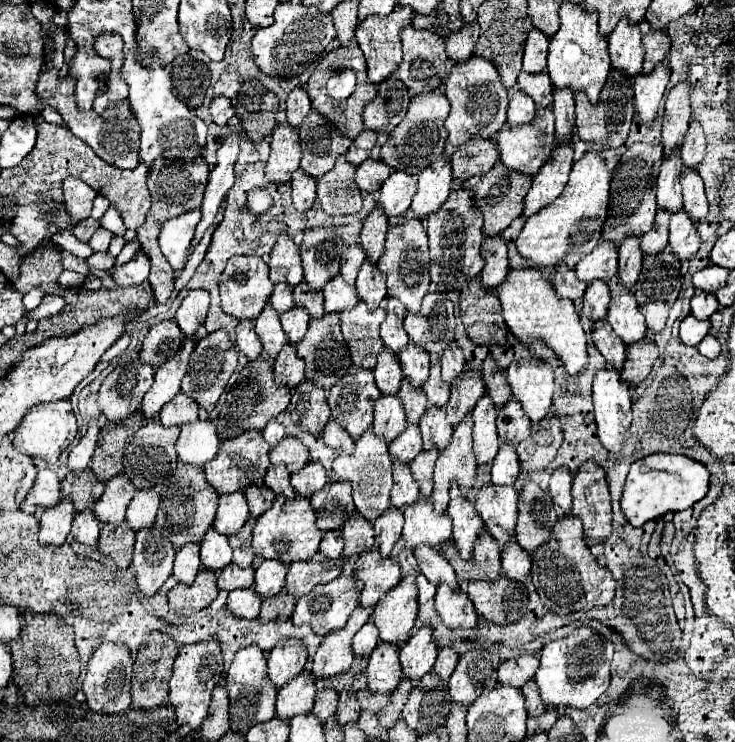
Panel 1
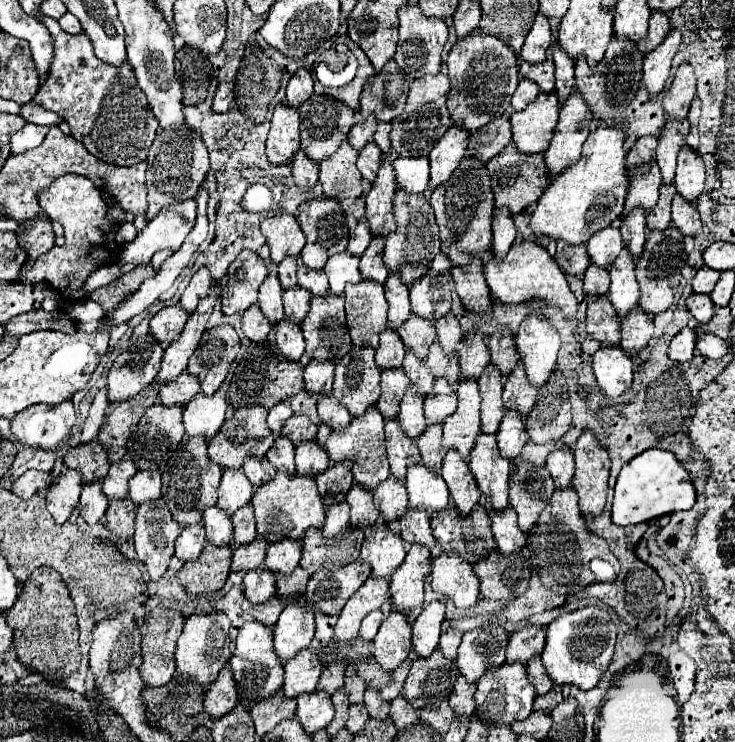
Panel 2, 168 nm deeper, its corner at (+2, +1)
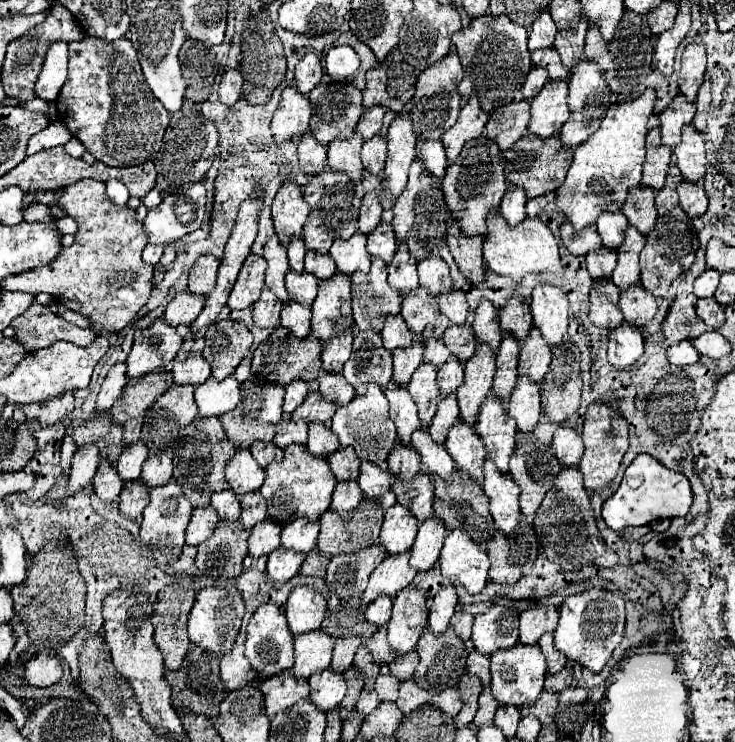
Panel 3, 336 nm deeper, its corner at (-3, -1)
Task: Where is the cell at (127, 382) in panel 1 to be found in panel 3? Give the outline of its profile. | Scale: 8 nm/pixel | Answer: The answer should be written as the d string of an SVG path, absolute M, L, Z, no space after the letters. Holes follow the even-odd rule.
M157 319L147 329L137 329L125 361L127 379L141 379L159 367L167 367L175 359L181 343L183 339L177 335L177 329L163 323L163 319Z

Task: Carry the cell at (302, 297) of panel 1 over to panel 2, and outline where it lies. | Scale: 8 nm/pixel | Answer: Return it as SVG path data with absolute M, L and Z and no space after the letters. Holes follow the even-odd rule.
M304 263L298 265L298 285L308 289L312 295L324 295L328 291L328 279L324 271L312 271Z

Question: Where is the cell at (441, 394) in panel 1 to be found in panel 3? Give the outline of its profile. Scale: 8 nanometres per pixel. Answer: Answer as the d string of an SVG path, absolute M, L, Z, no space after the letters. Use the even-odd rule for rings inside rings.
M469 315L467 323L463 327L451 325L447 327L447 331L443 333L443 345L451 351L451 355L459 357L459 361L469 361L475 353L475 337L471 333L471 319L473 315Z

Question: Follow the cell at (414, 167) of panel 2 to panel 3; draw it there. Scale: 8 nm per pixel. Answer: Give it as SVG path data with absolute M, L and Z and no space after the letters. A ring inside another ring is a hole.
M429 141L429 143L423 143L421 147L417 147L417 159L431 175L443 179L445 167L447 167L447 157L443 153L441 141Z

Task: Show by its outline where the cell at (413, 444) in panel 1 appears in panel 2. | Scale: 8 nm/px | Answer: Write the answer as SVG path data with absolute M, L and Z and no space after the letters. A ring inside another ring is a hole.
M410 385L402 397L398 419L400 419L400 425L404 427L406 435L410 435L412 439L416 439L422 433L422 429L426 427L422 403L424 403L424 397L418 395L418 387Z

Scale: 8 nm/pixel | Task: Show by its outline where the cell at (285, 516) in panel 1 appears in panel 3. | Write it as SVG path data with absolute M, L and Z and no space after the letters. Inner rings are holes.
M291 445L285 451L283 461L273 461L265 469L267 477L261 485L261 495L267 499L267 517L275 523L287 525L293 519L305 517L309 521L317 521L331 505L331 493L337 485L335 477L331 477L331 469L325 457L311 457L305 447Z

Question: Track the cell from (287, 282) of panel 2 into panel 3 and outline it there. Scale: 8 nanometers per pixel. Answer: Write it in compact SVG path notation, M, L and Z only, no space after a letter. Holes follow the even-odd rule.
M297 237L295 241L291 241L291 245L287 247L287 257L289 257L289 267L295 273L303 273L303 257L305 257L305 245L303 239Z

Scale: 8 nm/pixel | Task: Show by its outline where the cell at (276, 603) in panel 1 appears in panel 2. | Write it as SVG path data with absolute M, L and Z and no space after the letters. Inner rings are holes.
M296 567L290 575L284 575L284 577L278 577L278 583L276 583L276 595L280 597L288 597L292 595L294 599L298 599L304 589L306 589L306 583L308 583L310 575L302 569L302 567Z

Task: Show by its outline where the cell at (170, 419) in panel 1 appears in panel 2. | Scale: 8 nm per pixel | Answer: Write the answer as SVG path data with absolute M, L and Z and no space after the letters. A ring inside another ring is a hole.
M182 371L182 375L178 375L176 381L164 383L160 387L160 403L168 407L186 405L198 391L200 391L198 379L194 379L194 375L190 375L188 371Z

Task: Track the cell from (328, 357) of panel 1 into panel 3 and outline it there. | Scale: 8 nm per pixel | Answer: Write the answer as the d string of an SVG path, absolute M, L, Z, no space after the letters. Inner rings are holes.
M337 273L331 281L319 283L319 293L313 301L311 335L321 343L343 335L353 327L351 315L351 279Z

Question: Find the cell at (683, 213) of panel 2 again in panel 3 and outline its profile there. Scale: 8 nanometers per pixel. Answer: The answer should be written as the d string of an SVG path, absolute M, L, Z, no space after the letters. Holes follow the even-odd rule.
M683 181L677 189L679 193L679 201L681 201L681 209L691 217L701 217L707 211L707 195L701 183L687 183Z

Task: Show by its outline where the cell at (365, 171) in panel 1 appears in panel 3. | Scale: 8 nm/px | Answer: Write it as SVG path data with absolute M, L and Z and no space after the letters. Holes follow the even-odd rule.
M381 135L363 143L361 161L369 173L381 175L383 167L385 167L385 157L387 157L387 141Z

